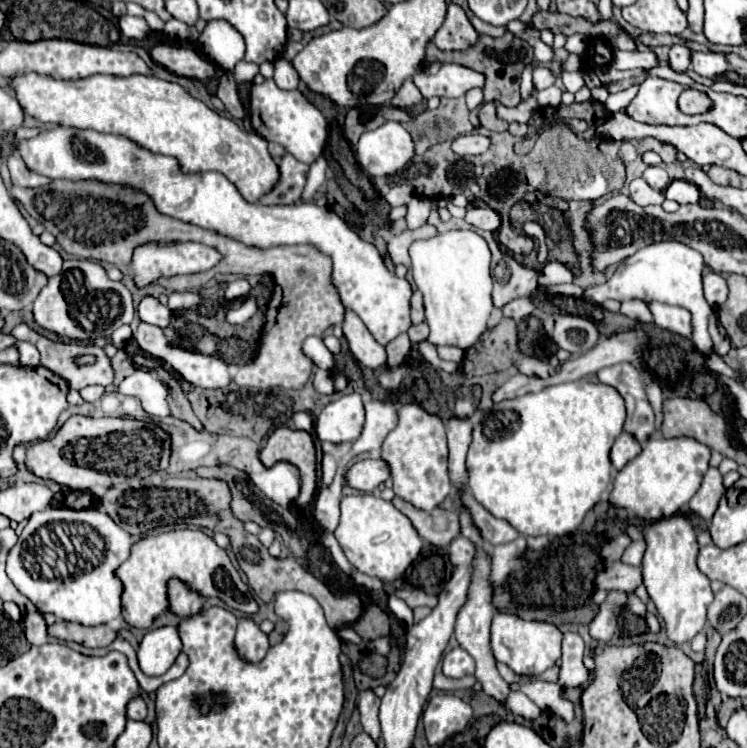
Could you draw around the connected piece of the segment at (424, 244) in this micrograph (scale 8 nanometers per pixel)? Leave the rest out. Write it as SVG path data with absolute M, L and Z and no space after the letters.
M452 230L428 240L416 240L410 246L412 274L418 290L424 294L426 322L430 326L428 342L434 346L450 344L462 350L478 342L486 330L492 312L492 278L488 242L472 230Z

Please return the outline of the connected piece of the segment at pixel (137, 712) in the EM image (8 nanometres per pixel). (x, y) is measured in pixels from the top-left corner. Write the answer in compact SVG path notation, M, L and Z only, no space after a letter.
M142 698L130 700L126 708L126 716L133 720L144 720L146 718L146 702Z

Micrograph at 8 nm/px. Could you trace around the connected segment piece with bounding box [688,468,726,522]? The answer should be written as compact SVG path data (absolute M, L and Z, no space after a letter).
M710 468L706 474L704 474L704 480L702 480L702 486L700 490L692 496L692 500L688 502L688 508L702 516L706 522L712 520L716 508L718 508L718 502L724 494L724 486L722 486L722 474L716 470L716 468Z

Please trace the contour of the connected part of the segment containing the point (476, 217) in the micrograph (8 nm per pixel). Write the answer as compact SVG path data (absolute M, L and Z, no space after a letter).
M470 208L466 214L466 222L470 222L476 228L496 232L500 228L500 214L492 208Z

